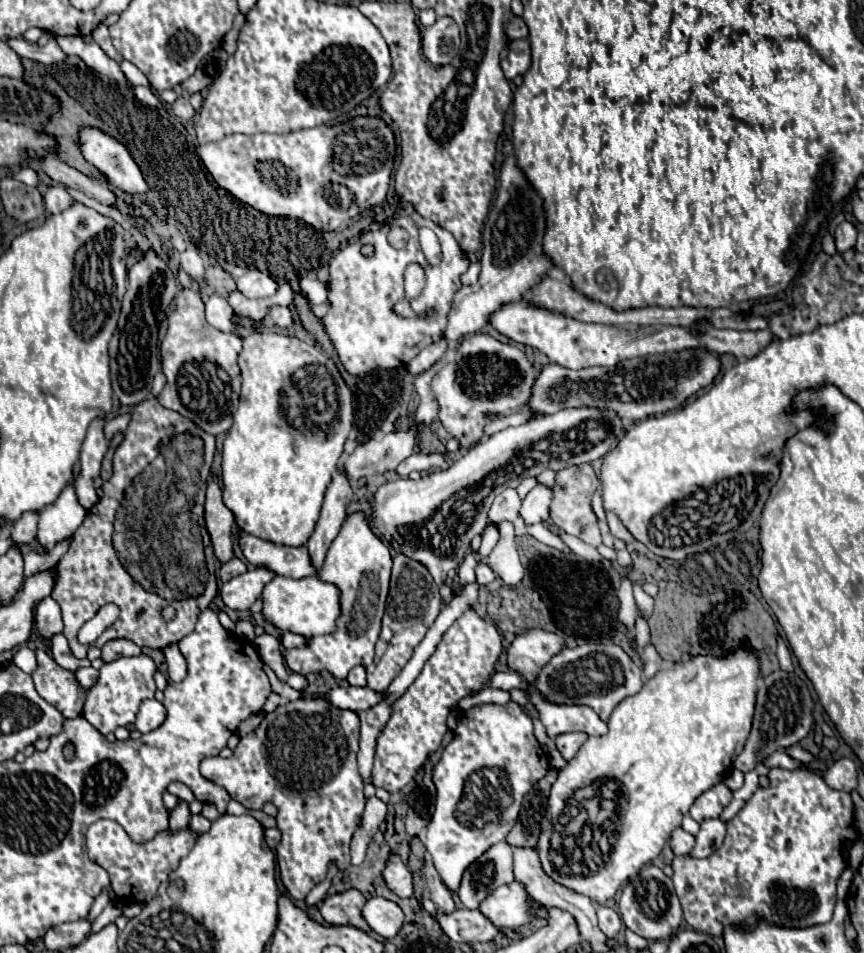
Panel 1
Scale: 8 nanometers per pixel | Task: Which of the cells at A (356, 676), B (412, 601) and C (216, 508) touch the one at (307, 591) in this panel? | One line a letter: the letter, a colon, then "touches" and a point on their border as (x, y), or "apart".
A: apart
B: apart
C: apart

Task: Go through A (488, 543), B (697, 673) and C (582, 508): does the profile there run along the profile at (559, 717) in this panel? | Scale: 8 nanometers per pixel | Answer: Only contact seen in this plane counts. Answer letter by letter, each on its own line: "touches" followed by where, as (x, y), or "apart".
A: apart
B: touches (602, 734)
C: apart

